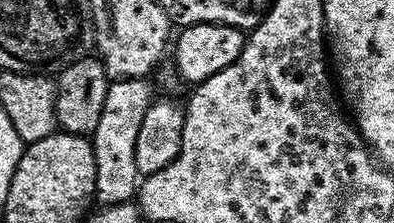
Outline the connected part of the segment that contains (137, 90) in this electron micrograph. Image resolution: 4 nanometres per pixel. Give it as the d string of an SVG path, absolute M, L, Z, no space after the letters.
M143 78L111 80L105 94L105 107L97 130L92 132L89 141L96 158L96 186L94 199L100 205L126 204L134 201L141 177L137 170L137 134L141 131L141 121L153 102L151 88Z

